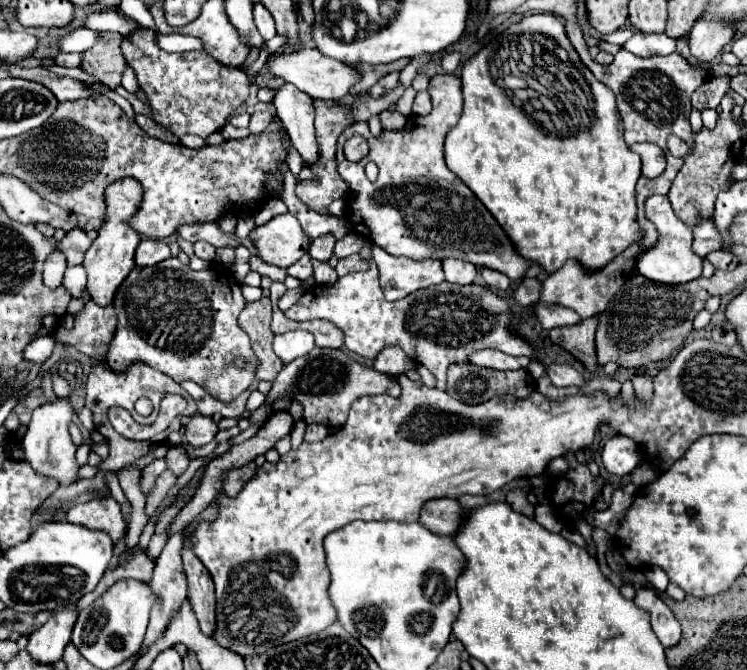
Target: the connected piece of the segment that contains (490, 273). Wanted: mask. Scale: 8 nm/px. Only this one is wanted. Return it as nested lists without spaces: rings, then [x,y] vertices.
[[[483,268],[481,276],[483,276],[485,284],[487,284],[489,288],[493,288],[493,290],[497,290],[497,288],[499,288],[499,290],[507,290],[509,284],[511,284],[511,280],[509,280],[505,274],[501,274],[501,272],[497,272],[497,270],[491,270],[491,268]]]

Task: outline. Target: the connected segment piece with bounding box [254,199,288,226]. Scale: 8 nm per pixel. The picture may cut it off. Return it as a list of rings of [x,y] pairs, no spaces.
[[[268,199],[264,205],[254,214],[256,226],[265,225],[277,215],[287,213],[288,209],[281,199]]]

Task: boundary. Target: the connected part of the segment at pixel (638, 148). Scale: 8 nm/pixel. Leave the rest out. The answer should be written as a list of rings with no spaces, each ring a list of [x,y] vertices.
[[[647,142],[633,144],[631,150],[641,156],[643,176],[645,178],[653,180],[653,178],[663,174],[663,170],[665,170],[665,154],[663,154],[663,150],[657,144],[647,144]]]

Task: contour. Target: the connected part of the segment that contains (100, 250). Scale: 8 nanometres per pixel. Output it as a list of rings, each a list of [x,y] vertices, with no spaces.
[[[125,178],[119,182],[113,182],[107,190],[105,190],[105,202],[107,202],[107,218],[103,222],[103,228],[99,230],[97,240],[91,244],[91,248],[85,254],[85,270],[87,270],[87,290],[93,298],[95,304],[99,306],[109,306],[113,302],[113,296],[117,292],[117,288],[121,286],[121,280],[125,280],[125,276],[129,276],[129,272],[135,268],[135,260],[133,260],[133,252],[137,248],[137,244],[141,242],[141,236],[127,226],[127,222],[131,220],[131,216],[139,210],[143,198],[143,188],[137,180]]]

